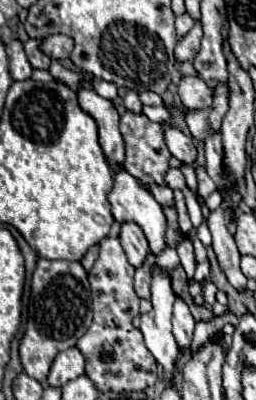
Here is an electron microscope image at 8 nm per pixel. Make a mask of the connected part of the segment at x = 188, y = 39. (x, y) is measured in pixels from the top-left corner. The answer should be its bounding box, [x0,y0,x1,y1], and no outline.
[174,22,202,62]

